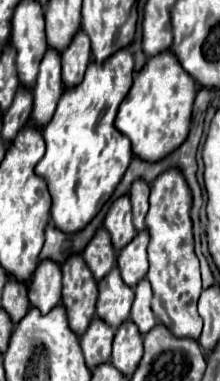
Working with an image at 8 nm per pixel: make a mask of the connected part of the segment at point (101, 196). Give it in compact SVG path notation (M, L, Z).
M128 50L116 52L102 66L90 62L82 84L62 94L54 118L42 128L46 154L36 164L36 174L48 182L52 222L64 234L76 234L88 226L110 200L132 160L130 140L114 128L118 106L132 88L132 74L134 58Z

